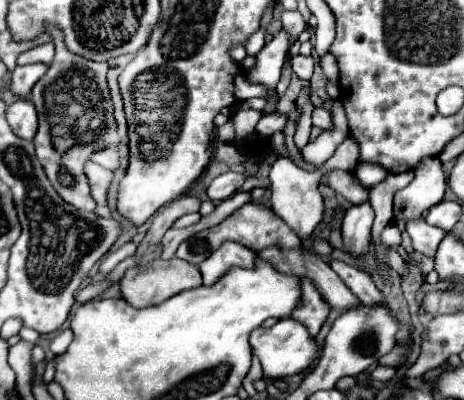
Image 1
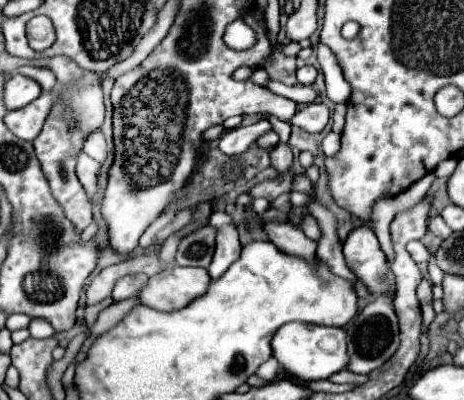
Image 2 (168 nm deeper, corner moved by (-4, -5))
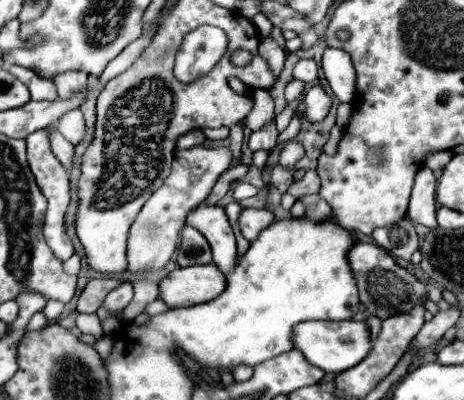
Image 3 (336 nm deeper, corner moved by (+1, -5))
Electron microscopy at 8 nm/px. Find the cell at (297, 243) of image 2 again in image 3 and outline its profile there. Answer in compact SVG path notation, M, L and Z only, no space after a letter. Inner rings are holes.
M242 209L238 217L238 229L244 235L244 239L254 241L260 229L266 229L272 221L274 221L274 215L266 209Z

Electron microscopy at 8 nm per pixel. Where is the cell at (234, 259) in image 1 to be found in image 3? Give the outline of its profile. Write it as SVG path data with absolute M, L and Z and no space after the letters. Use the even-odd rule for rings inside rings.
M200 203L190 211L186 225L198 229L212 247L214 263L222 273L228 273L236 265L236 237L222 207Z

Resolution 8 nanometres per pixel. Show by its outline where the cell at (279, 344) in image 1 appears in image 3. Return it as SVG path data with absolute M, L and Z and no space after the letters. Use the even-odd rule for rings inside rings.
M304 321L294 327L294 347L300 349L312 365L324 369L326 373L342 373L358 365L368 355L372 339L364 321Z

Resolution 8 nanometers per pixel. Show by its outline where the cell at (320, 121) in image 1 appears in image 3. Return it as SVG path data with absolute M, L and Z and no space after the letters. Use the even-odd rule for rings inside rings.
M314 85L306 91L304 103L306 103L304 117L310 119L310 121L322 121L328 115L330 105L332 105L330 97L324 93L324 89L320 85Z

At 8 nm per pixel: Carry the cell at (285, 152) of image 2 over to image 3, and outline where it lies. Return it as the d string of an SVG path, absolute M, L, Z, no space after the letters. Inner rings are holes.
M272 121L272 123L266 123L262 129L252 131L248 139L248 147L252 151L258 151L258 149L272 151L276 147L276 139L278 139L278 129L276 129L276 123Z

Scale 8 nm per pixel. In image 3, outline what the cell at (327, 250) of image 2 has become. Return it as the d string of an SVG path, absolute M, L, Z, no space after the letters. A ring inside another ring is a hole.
M306 195L306 197L302 197L302 201L306 205L306 217L310 217L310 219L332 217L332 209L328 207L328 203L324 203L324 199L320 199L320 195Z

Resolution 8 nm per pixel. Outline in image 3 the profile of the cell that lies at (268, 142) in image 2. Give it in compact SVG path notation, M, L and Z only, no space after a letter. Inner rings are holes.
M266 89L252 91L252 99L254 99L254 109L246 115L246 125L252 131L256 131L274 119L274 99Z

